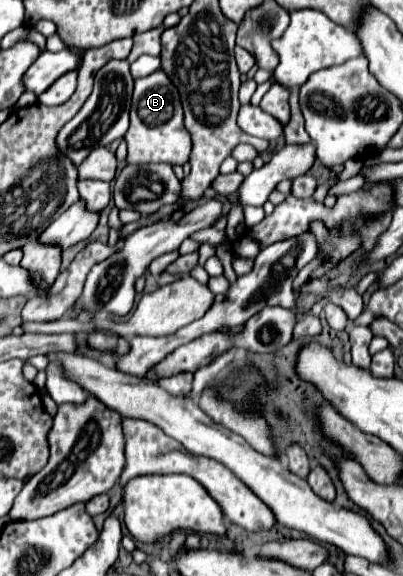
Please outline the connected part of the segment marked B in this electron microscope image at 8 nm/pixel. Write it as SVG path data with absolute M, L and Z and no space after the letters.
M157 69L155 73L135 79L135 93L131 105L131 127L125 135L127 141L127 163L179 163L189 159L191 137L183 127L183 109L179 91L169 81L169 77Z

